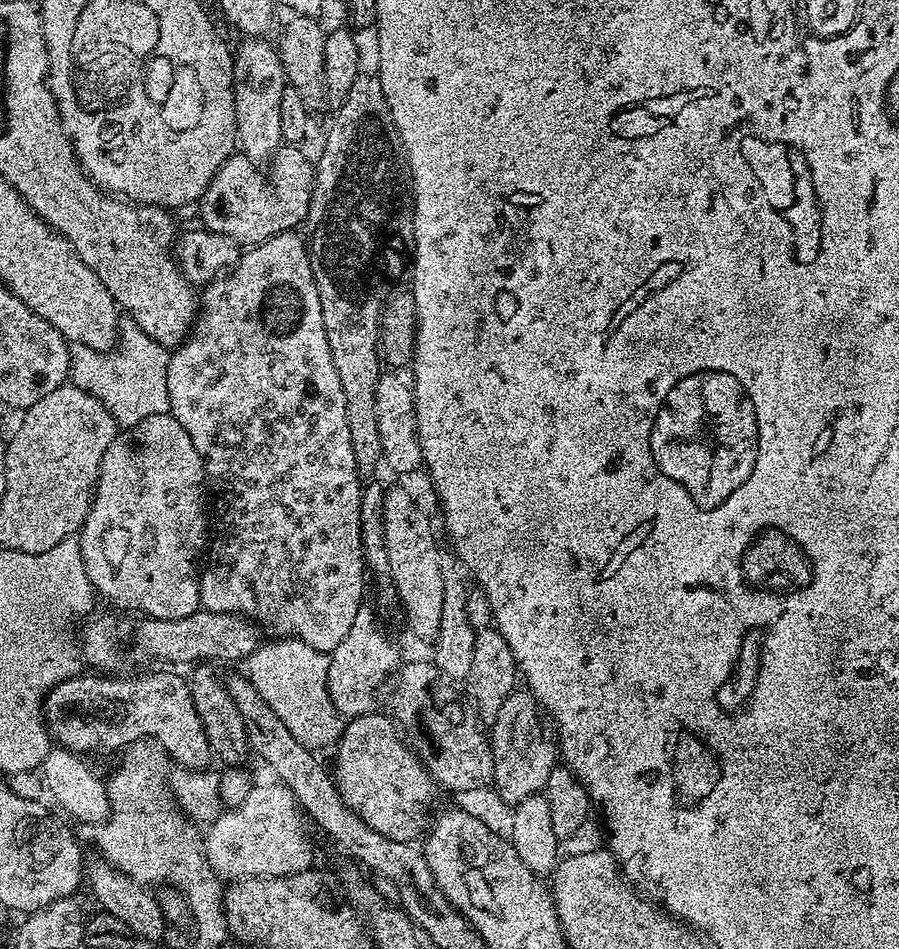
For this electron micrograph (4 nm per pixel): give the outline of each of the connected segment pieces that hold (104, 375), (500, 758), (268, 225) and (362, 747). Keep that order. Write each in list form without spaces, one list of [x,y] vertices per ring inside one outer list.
[[[128,322],[119,329],[118,343],[111,351],[99,352],[96,349],[76,346],[71,349],[71,354],[71,383],[77,388],[86,390],[94,398],[98,398],[98,402],[102,402],[106,410],[110,410],[110,414],[116,419],[121,429],[130,429],[151,416],[169,415],[170,394],[166,390],[169,349],[154,342],[154,338],[150,338],[150,334],[146,334],[136,324]]]
[[[514,690],[498,706],[498,714],[490,721],[490,743],[492,746],[492,784],[508,806],[521,804],[526,798],[543,793],[550,770],[557,767],[558,748],[548,737],[540,721],[542,709],[527,690]]]
[[[284,146],[275,153],[276,185],[271,188],[259,172],[257,161],[247,154],[229,156],[224,167],[206,186],[198,201],[199,222],[205,229],[225,235],[240,246],[255,246],[280,232],[299,229],[308,219],[312,183],[316,177],[313,161],[300,146]]]
[[[373,710],[353,716],[345,723],[335,749],[334,781],[342,802],[370,830],[378,830],[378,834],[394,842],[410,844],[419,841],[429,827],[429,817],[424,815],[432,800],[434,781],[406,743],[396,721],[381,712]]]

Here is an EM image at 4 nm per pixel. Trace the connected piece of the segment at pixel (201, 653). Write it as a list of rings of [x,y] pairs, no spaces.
[[[203,610],[190,614],[181,620],[153,620],[144,618],[139,621],[140,629],[136,632],[136,644],[152,660],[161,660],[164,666],[180,666],[176,664],[195,665],[197,662],[217,662],[216,660],[247,661],[250,654],[262,643],[261,633],[257,625],[242,616],[222,614],[221,612],[205,612]]]

